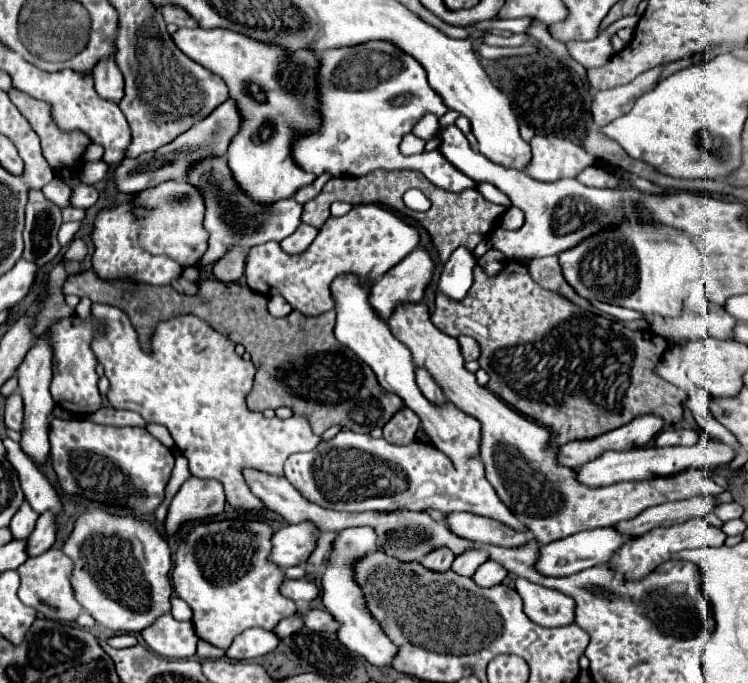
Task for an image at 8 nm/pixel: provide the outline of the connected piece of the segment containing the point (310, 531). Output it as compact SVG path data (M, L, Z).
M299 523L299 525L287 525L285 529L277 531L273 535L273 551L271 561L279 567L291 567L291 565L305 565L311 553L317 547L319 531L313 523Z

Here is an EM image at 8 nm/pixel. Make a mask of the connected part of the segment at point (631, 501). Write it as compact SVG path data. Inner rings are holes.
M401 303L389 317L391 333L409 347L413 365L431 373L445 397L457 405L463 413L469 413L483 425L481 459L485 465L485 477L493 485L499 499L509 511L525 523L533 537L541 543L553 543L575 535L579 531L617 525L637 517L641 511L661 505L665 501L681 501L699 493L719 495L725 489L713 483L701 469L687 469L669 477L653 477L647 481L615 483L609 487L587 487L577 481L577 471L557 461L559 445L553 445L553 433L547 427L527 419L519 411L511 409L487 387L481 387L473 373L465 369L457 339L441 333L429 319L429 307L425 303Z

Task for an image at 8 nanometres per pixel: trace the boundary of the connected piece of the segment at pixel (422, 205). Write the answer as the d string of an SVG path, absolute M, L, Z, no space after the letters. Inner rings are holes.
M410 189L403 195L405 205L415 211L425 212L430 206L430 200L418 189Z

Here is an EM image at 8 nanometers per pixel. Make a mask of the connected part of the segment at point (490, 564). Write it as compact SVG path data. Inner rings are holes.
M487 561L485 565L481 565L481 567L477 569L477 573L473 575L473 579L475 579L477 585L481 585L481 587L491 587L491 585L501 583L501 581L505 579L505 575L507 575L507 569L505 569L501 563L497 563L497 561Z

